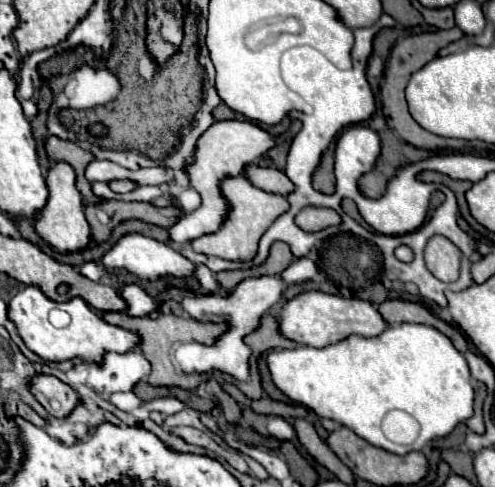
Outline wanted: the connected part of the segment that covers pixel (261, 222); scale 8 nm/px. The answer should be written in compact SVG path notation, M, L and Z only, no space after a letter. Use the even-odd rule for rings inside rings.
M236 176L236 178L224 180L222 192L224 192L226 200L230 202L230 212L228 212L228 218L224 220L220 232L196 238L190 244L196 252L202 252L206 256L218 256L218 258L234 260L234 262L248 262L256 256L262 234L270 228L270 224L280 214L284 214L290 208L290 204L288 204L286 196L270 194L270 192L256 188L246 176Z

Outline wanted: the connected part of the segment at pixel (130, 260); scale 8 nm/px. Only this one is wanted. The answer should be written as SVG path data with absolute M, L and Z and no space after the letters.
M126 234L124 238L118 240L118 244L104 254L102 258L102 264L104 268L108 270L114 270L114 268L126 268L128 272L136 274L138 278L142 280L158 280L162 276L176 276L176 278L188 278L194 274L196 266L186 260L180 252L172 250L168 244L164 242L158 242L154 238L148 238L148 236L142 236L142 234Z

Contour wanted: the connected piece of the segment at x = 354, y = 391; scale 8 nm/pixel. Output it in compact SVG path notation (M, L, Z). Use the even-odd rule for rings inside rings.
M406 322L394 324L374 338L350 336L326 348L300 346L294 350L272 350L266 360L274 384L292 402L314 410L320 418L330 418L342 426L348 426L368 444L384 448L392 454L404 456L412 450L422 450L434 438L448 436L460 422L468 420L474 414L474 388L468 364L464 356L452 346L452 342L432 326L406 324ZM390 410L404 410L420 422L422 430L412 446L398 446L382 434L380 420Z

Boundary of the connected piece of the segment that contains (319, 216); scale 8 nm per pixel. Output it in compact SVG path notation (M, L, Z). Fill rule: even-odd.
M304 208L300 214L296 214L294 222L304 232L318 232L318 230L324 230L326 226L338 226L342 220L340 220L340 216L334 210Z

